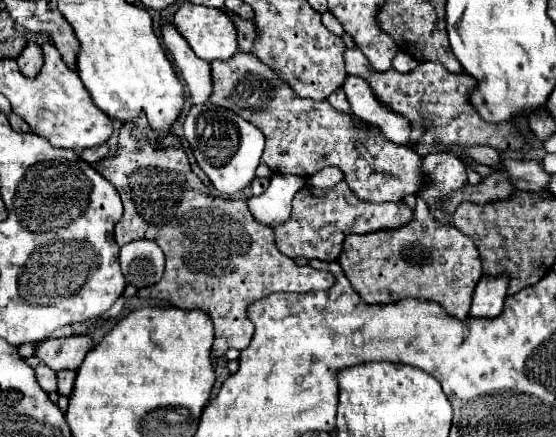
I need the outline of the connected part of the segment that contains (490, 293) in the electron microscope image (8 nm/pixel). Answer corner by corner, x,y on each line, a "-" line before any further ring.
500,274
498,278
482,276
470,308
470,316
488,316
494,318
503,311
505,298
508,292
508,274

